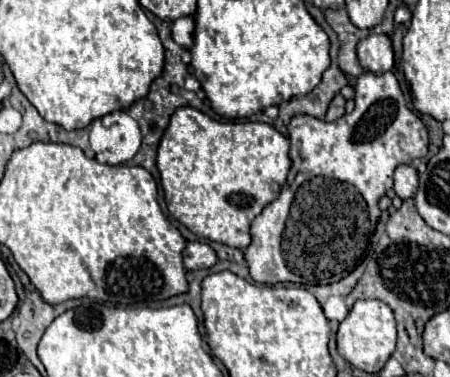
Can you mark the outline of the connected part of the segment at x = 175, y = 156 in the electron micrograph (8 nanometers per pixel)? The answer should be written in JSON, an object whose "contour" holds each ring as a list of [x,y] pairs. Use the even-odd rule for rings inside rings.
{"contour":[[[192,107],[176,109],[156,157],[170,215],[198,237],[246,249],[252,219],[278,197],[286,183],[288,147],[288,139],[268,123],[222,123]]]}

